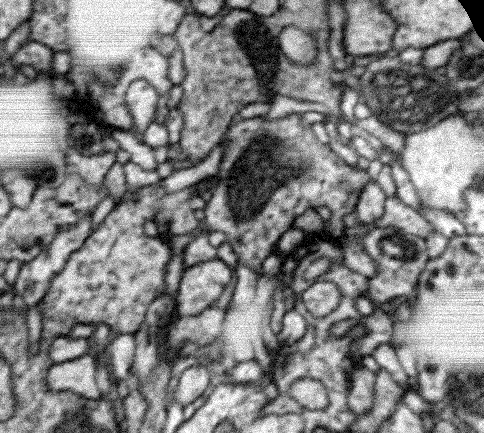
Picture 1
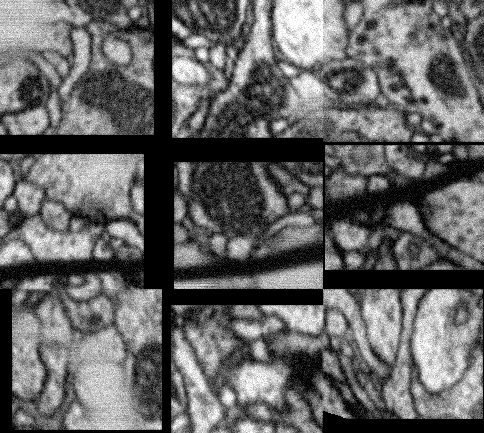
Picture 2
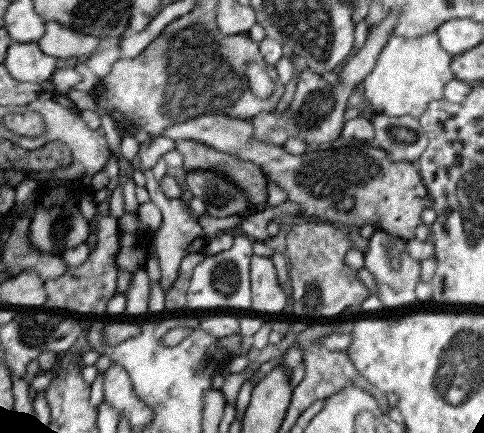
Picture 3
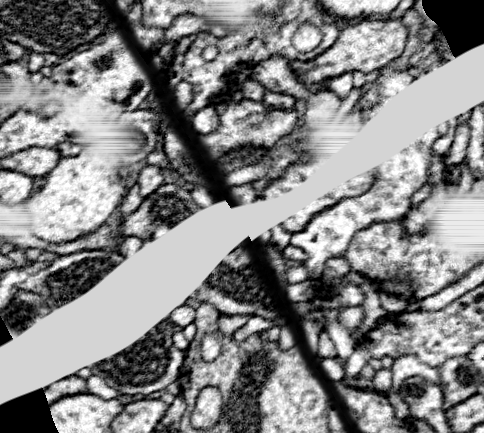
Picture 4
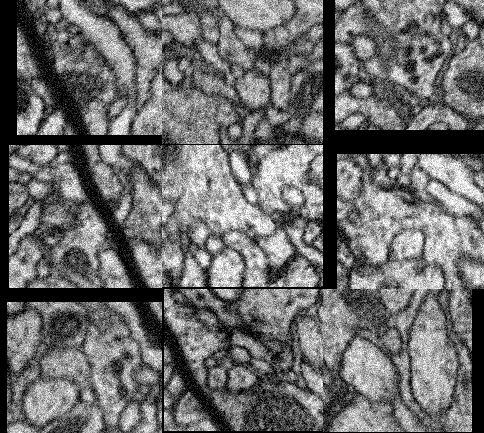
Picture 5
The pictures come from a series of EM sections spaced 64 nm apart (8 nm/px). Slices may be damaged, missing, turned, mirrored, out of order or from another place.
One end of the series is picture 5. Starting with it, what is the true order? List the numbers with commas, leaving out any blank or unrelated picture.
5, 1, 4, 2, 3

